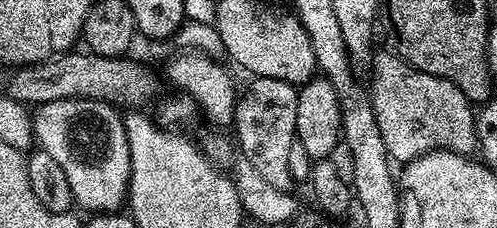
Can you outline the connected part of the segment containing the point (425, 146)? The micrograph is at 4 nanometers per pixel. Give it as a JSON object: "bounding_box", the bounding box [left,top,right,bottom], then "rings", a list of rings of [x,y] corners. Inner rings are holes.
{"bounding_box":[371,52,476,163],"rings":[[[378,52],[371,62],[373,114],[390,158],[394,162],[404,163],[436,149],[476,154],[475,109],[467,95],[463,95],[455,83],[419,71],[415,66],[408,65],[404,57],[393,53]]]}

